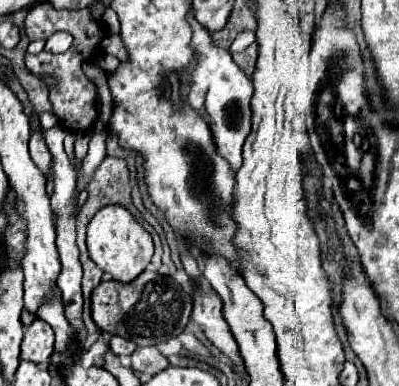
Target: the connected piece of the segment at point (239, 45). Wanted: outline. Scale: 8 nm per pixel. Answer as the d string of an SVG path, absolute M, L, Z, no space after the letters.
M243 31L236 37L236 39L234 39L234 43L230 45L230 53L234 55L234 53L240 53L240 51L244 51L244 49L248 49L248 45L250 45L252 41L256 41L255 32Z

